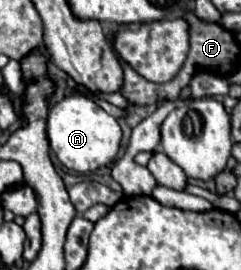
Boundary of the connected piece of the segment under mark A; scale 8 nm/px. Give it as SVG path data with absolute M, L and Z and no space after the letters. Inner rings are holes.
M66 95L62 101L50 107L46 119L46 135L52 153L64 167L76 173L90 173L114 161L120 149L122 129L118 121L92 99L84 95Z

